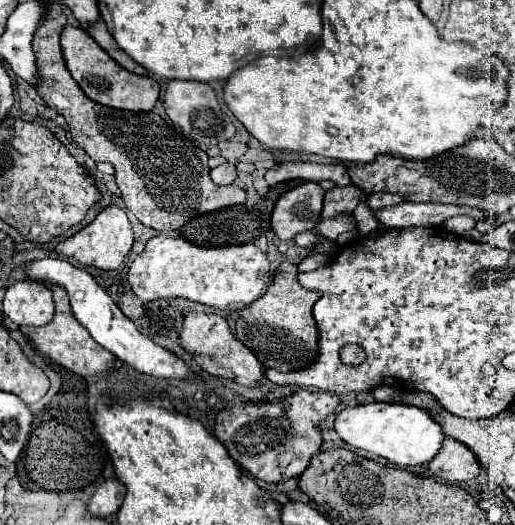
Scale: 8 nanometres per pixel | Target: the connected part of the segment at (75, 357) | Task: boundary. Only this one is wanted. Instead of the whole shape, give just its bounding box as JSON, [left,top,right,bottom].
[19,287,115,377]

